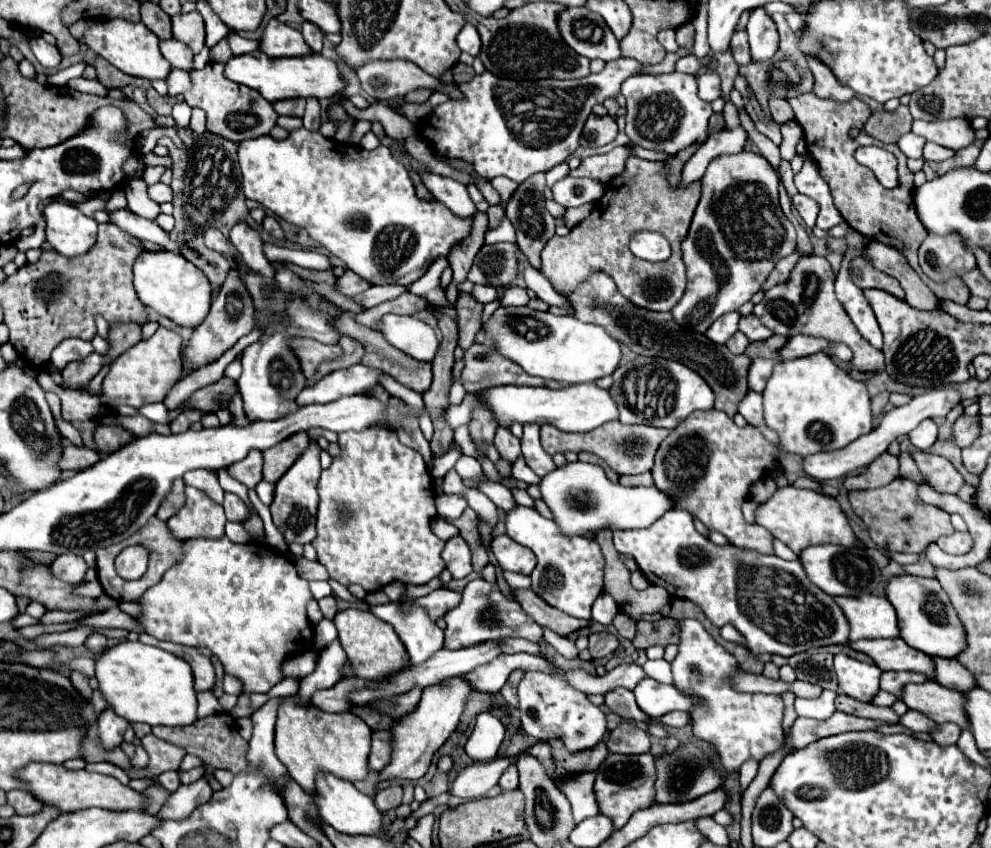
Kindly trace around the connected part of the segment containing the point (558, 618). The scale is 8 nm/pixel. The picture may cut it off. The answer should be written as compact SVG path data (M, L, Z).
M518 589L518 591L516 591L516 599L520 601L522 609L524 609L540 627L546 627L546 629L558 633L560 637L568 637L572 631L578 631L578 629L590 625L590 621L582 621L582 619L568 617L568 615L562 613L560 609L550 607L550 605L544 603L540 597L536 597L536 593L532 593L532 589Z

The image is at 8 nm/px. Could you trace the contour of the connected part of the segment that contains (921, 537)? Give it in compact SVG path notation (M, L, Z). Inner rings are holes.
M894 479L892 483L880 489L852 491L850 503L854 513L868 525L870 537L878 545L880 551L922 553L938 537L954 533L950 515L938 507L922 503L918 497L918 485L914 481Z

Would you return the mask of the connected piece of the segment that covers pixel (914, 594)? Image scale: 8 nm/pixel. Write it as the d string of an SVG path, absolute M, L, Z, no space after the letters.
M896 575L886 585L886 599L894 605L900 625L900 639L910 647L930 655L954 659L966 645L962 623L956 617L956 611L936 579L914 577L914 575Z

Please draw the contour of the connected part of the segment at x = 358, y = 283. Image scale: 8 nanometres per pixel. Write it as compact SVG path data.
M344 271L344 275L338 277L336 287L340 289L340 293L344 293L344 295L348 295L348 297L354 297L354 295L366 291L370 285L368 285L368 281L360 279L356 273L352 273L352 271Z

